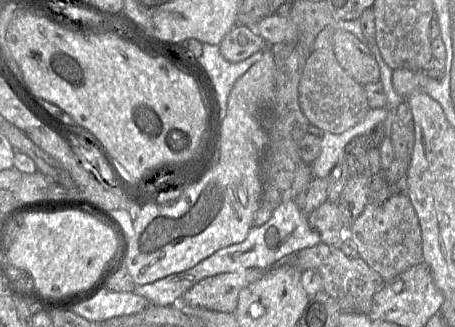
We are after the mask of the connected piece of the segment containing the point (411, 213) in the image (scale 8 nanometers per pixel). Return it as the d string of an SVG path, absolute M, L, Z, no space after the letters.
M394 193L382 204L368 202L350 228L359 257L385 281L392 281L409 268L424 262L421 228L417 213L407 194Z

